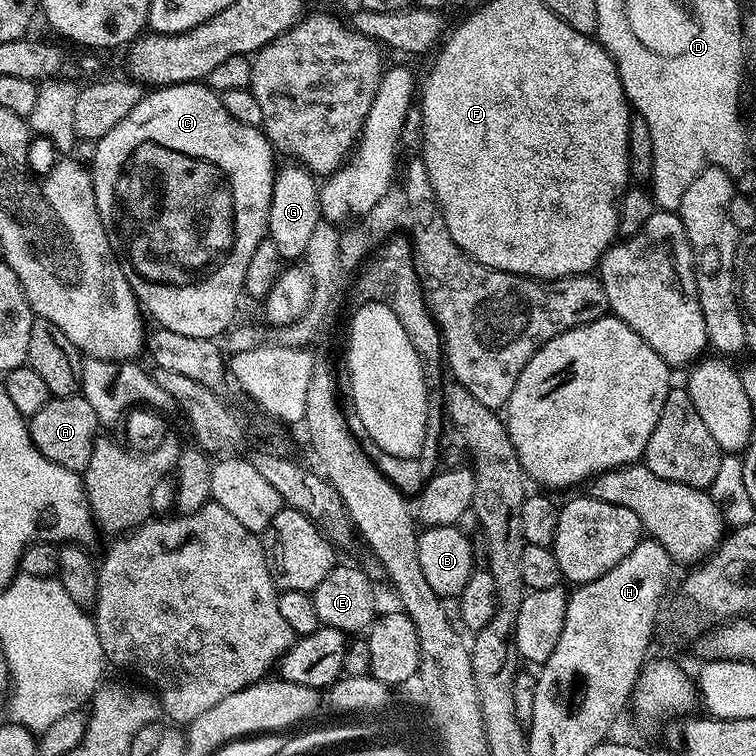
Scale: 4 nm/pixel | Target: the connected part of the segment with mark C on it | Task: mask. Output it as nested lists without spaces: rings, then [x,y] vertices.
[[[204,82],[190,84],[166,84],[149,91],[140,99],[138,106],[110,130],[101,140],[95,141],[96,153],[92,156],[90,171],[92,185],[98,202],[100,217],[104,228],[112,238],[112,249],[120,261],[120,269],[124,271],[125,278],[134,290],[136,300],[141,309],[149,317],[156,319],[155,323],[166,330],[174,330],[174,334],[186,334],[186,338],[206,338],[216,340],[232,324],[236,316],[236,307],[242,301],[244,279],[246,278],[246,265],[254,255],[258,242],[266,238],[268,231],[268,211],[270,198],[274,190],[274,182],[278,171],[277,153],[274,151],[268,137],[260,128],[246,126],[238,122],[238,118],[230,118],[226,106],[222,106],[219,95],[213,92]]]

